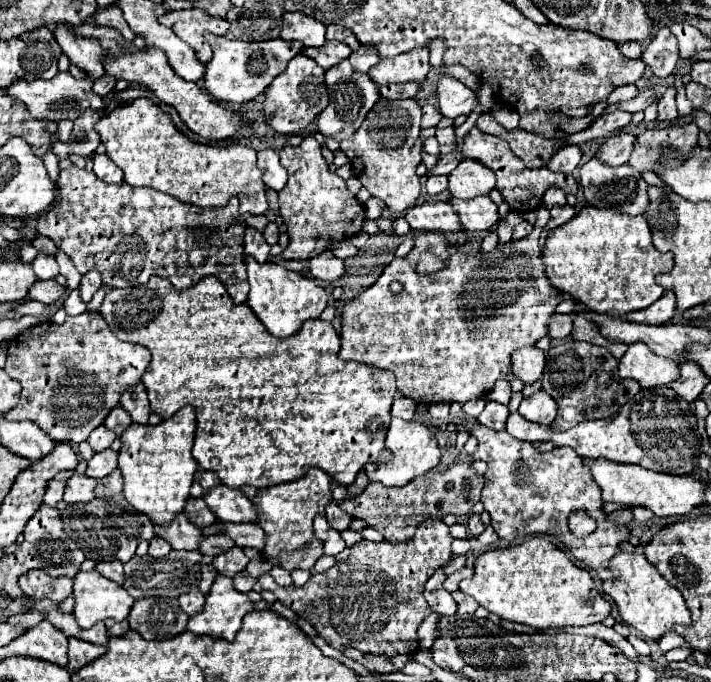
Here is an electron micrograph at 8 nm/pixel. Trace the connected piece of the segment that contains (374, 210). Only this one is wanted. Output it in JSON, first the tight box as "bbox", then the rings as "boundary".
{"bbox":[364,197,387,219],"boundary":[[[371,197],[366,202],[364,208],[366,219],[379,219],[385,213],[387,207],[379,198]]]}

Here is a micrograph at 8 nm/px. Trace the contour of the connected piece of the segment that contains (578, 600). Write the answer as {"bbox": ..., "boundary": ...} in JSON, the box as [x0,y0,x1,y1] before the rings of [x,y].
{"bbox":[459,536,611,628],"boundary":[[[531,536],[519,546],[491,550],[477,558],[475,574],[471,580],[461,580],[459,590],[479,602],[491,614],[497,614],[503,620],[511,620],[517,624],[527,624],[531,628],[561,628],[561,626],[587,626],[595,622],[603,622],[611,614],[611,602],[605,600],[591,576],[589,570],[577,568],[563,550],[555,548],[543,536]]]}

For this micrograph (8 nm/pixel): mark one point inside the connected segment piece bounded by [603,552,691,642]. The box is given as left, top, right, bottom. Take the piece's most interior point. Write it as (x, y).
(645, 601)

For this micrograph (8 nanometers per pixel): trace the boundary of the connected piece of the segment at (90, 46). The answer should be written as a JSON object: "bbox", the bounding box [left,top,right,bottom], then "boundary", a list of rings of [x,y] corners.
{"bbox":[55,30,105,80],"boundary":[[[57,30],[55,38],[71,64],[81,68],[89,78],[97,80],[105,74],[101,64],[101,46],[97,46],[93,38],[77,38],[69,34],[69,30]]]}

